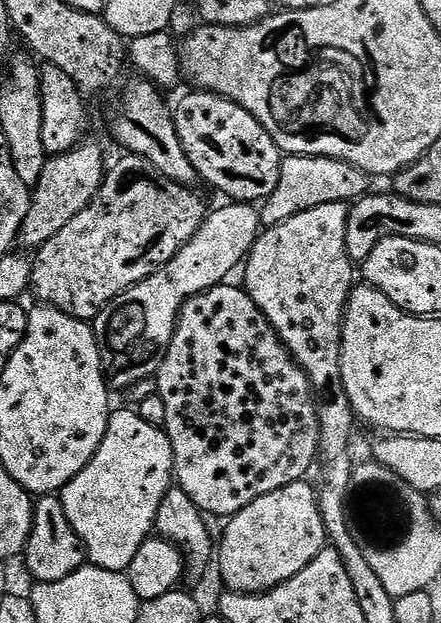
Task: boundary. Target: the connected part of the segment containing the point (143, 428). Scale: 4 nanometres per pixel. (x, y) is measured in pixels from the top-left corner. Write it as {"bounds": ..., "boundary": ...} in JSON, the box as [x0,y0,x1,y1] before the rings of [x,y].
{"bounds":[61,408,175,573],"boundary":[[[116,408],[114,412],[112,412],[109,423],[107,424],[105,439],[101,439],[101,447],[97,447],[97,451],[93,455],[91,462],[61,490],[61,500],[65,507],[65,515],[69,515],[69,523],[73,527],[73,531],[79,537],[79,541],[85,550],[86,560],[90,562],[90,564],[101,567],[105,571],[113,571],[114,573],[122,573],[131,566],[133,563],[133,555],[137,555],[139,548],[152,536],[155,520],[157,519],[157,507],[161,507],[161,499],[165,499],[167,492],[173,488],[174,471],[175,460],[173,459],[173,447],[169,443],[166,432],[158,425],[145,423],[145,419],[141,419],[134,408]]]}

